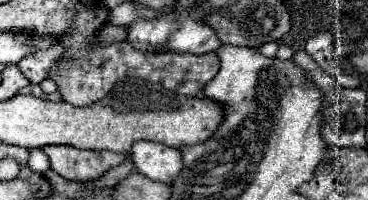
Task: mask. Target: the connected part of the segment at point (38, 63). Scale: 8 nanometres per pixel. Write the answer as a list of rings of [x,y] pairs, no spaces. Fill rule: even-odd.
[[[58,43],[49,48],[45,54],[39,54],[35,52],[33,56],[25,56],[21,62],[19,62],[19,68],[21,72],[25,74],[25,78],[31,82],[31,84],[41,84],[45,78],[47,78],[47,72],[49,68],[53,66],[53,62],[61,56],[63,52],[64,44]]]

